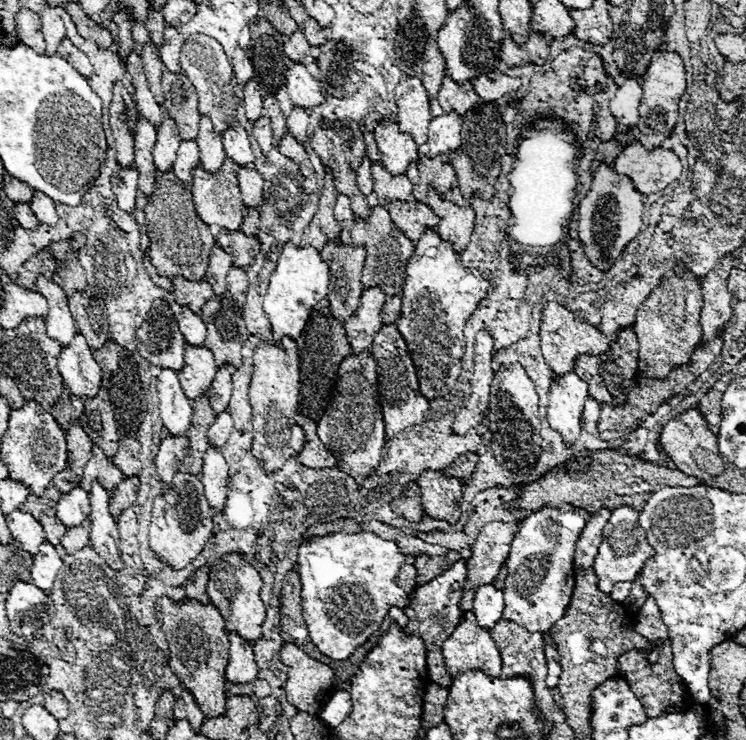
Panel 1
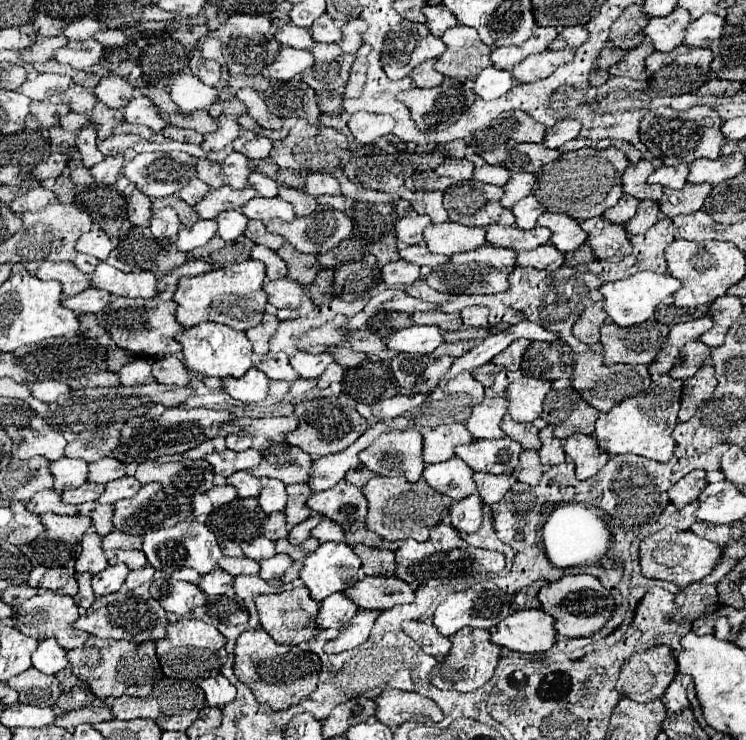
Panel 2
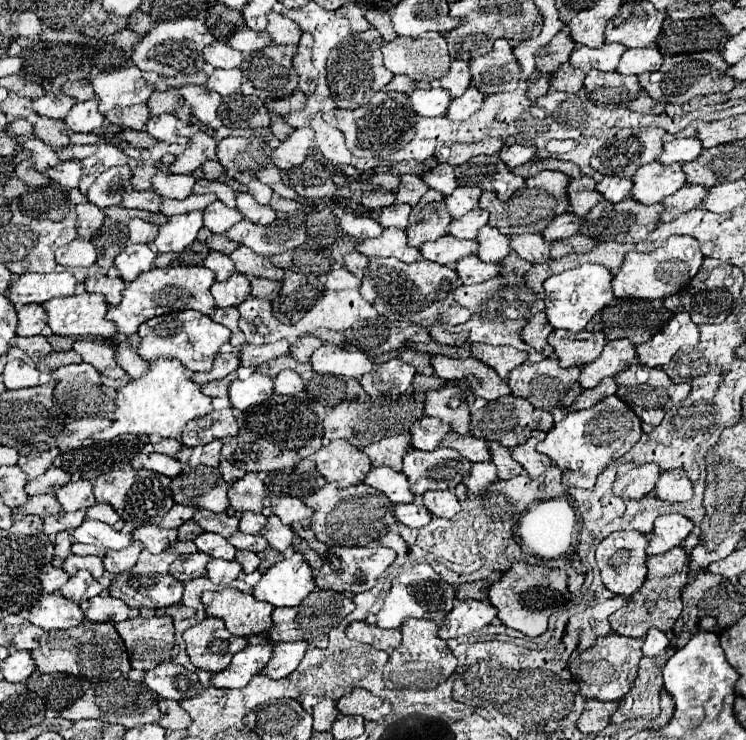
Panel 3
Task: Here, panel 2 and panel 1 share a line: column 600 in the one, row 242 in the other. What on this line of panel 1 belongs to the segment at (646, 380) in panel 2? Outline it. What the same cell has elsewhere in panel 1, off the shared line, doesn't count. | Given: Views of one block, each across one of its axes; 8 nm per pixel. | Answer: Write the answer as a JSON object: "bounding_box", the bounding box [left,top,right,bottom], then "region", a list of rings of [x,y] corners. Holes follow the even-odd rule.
{"bounding_box":[352,206,412,296],"region":[[[372,206],[368,220],[354,218],[352,224],[352,242],[366,246],[366,262],[362,270],[362,284],[368,286],[378,286],[386,296],[400,296],[402,284],[404,284],[404,264],[412,256],[412,240],[404,236],[404,232],[392,224],[388,210],[382,206]]]}

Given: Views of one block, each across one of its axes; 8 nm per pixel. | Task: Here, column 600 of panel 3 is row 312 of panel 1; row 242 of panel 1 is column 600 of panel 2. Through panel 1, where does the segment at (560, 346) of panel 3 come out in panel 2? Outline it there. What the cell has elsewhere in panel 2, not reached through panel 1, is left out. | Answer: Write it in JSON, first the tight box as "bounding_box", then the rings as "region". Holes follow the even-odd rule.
{"bounding_box":[600,320,670,366],"region":[[[656,320],[620,328],[606,322],[600,328],[600,344],[606,366],[612,364],[650,364],[660,350],[662,338],[670,328]]]}

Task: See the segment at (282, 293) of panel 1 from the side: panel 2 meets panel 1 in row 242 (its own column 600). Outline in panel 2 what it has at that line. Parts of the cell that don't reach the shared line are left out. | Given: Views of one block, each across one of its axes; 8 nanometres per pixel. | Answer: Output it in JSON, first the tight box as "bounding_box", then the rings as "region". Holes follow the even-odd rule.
{"bounding_box":[598,272,680,326],"region":[[[638,272],[638,274],[630,276],[630,278],[602,284],[598,290],[604,296],[604,310],[606,310],[608,318],[618,326],[634,326],[634,324],[640,324],[640,322],[648,320],[656,312],[656,306],[670,300],[670,296],[678,288],[680,288],[680,282],[676,278],[672,278],[670,274]]]}

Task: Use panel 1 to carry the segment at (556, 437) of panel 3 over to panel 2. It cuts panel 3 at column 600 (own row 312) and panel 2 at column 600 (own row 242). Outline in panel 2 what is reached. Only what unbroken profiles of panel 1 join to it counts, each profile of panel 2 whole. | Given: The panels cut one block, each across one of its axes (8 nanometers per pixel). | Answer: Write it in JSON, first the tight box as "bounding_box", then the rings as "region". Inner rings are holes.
{"bounding_box":[592,374,682,462],"region":[[[664,374],[642,394],[616,404],[610,412],[596,420],[596,430],[592,436],[596,438],[598,448],[606,454],[638,454],[656,462],[666,462],[676,446],[672,440],[672,430],[678,424],[676,416],[680,410],[680,394],[682,380],[674,380]]]}

